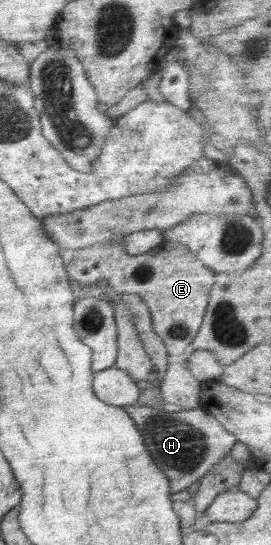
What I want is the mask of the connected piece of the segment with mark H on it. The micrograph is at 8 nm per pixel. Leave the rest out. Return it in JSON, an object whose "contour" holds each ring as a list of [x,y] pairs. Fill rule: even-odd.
{"contour":[[[137,403],[123,408],[140,431],[150,457],[168,478],[172,494],[200,481],[237,441],[233,433],[200,407],[166,412],[159,405],[148,407]]]}

